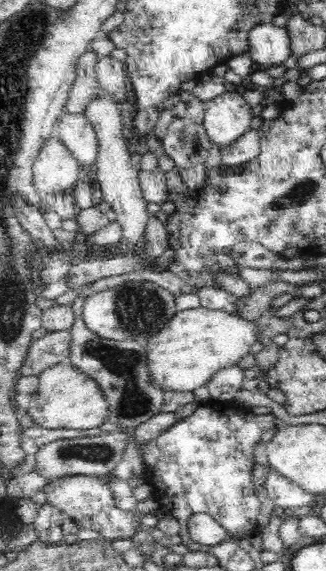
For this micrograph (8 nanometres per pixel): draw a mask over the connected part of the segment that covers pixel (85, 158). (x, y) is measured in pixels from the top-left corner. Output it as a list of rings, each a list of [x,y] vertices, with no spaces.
[[[65,114],[60,121],[60,138],[64,140],[78,165],[96,163],[99,153],[98,137],[85,114]]]

